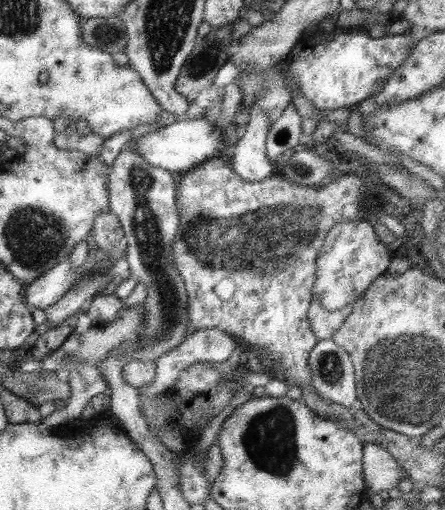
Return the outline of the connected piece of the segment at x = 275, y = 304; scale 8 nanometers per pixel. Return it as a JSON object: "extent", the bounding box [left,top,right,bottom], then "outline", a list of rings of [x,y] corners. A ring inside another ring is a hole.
{"extent":[172,158,366,385],"outline":[[[210,158],[176,177],[175,204],[178,231],[172,241],[172,266],[182,279],[187,294],[187,324],[184,338],[192,331],[215,327],[240,337],[261,354],[270,355],[289,385],[311,385],[306,367],[309,351],[317,342],[307,318],[316,273],[316,257],[328,230],[339,221],[354,221],[362,215],[366,189],[353,172],[332,177],[324,185],[296,185],[277,174],[262,181],[245,182],[220,158]]]}

